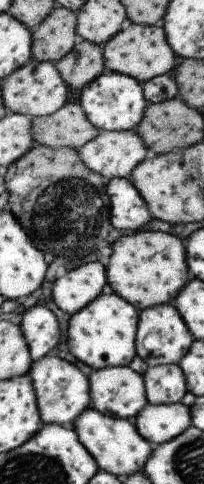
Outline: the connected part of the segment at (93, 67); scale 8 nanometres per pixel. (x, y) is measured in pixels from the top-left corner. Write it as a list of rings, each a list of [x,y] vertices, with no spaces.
[[[81,39],[55,66],[71,89],[81,89],[105,71],[101,47]]]

